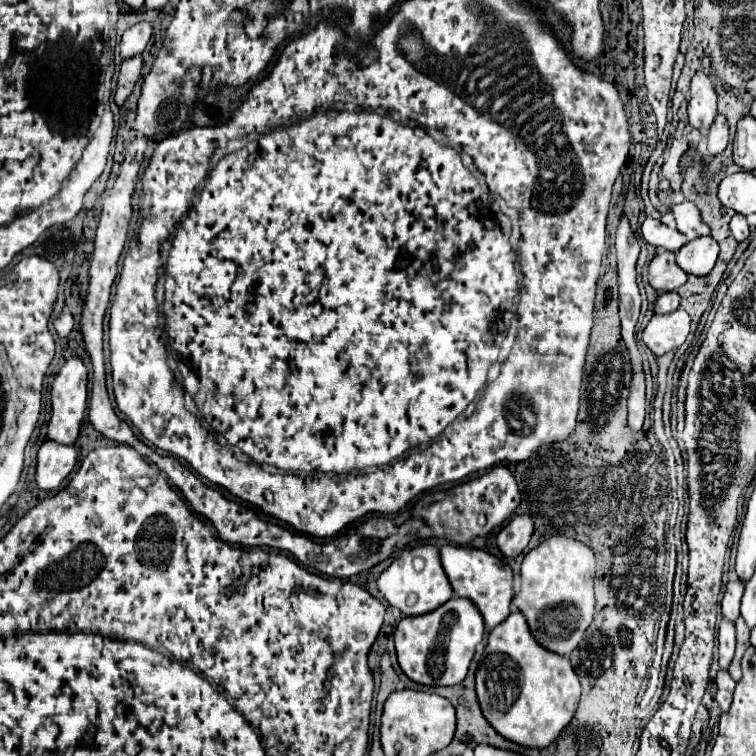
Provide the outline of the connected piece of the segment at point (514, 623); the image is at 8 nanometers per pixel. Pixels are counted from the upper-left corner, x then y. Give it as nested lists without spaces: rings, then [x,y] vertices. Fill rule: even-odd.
[[[516,610],[488,634],[484,660],[476,670],[476,696],[482,716],[500,736],[506,736],[506,740],[526,748],[546,748],[558,738],[562,728],[572,720],[580,700],[580,680],[574,674],[570,660],[566,656],[558,656],[554,652],[544,650],[532,638],[524,616]]]

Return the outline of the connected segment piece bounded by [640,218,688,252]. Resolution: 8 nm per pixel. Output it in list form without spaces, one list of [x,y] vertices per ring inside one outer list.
[[[646,218],[640,232],[648,244],[670,250],[670,252],[676,252],[678,248],[682,248],[688,242],[684,234],[680,234],[674,228],[664,226],[660,220],[654,220],[654,218]]]

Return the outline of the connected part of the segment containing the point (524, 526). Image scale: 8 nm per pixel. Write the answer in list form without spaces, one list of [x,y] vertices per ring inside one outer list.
[[[514,516],[498,534],[498,548],[506,558],[516,558],[522,554],[530,542],[534,528],[530,516]]]

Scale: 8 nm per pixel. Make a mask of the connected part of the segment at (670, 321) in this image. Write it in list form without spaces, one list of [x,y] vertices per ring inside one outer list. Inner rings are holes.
[[[678,308],[670,314],[656,314],[642,332],[644,344],[656,354],[664,356],[670,350],[676,350],[684,344],[690,334],[690,316]]]

